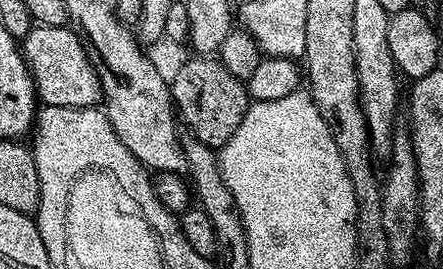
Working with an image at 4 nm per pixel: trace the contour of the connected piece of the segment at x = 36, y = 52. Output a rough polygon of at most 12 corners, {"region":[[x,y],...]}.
{"region":[[32,25],[23,59],[43,106],[98,107],[103,89],[70,25]]}

